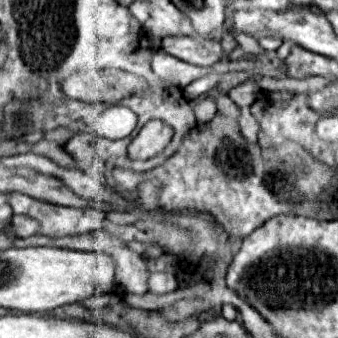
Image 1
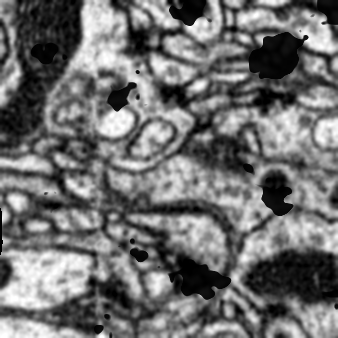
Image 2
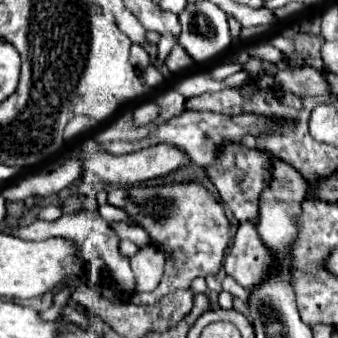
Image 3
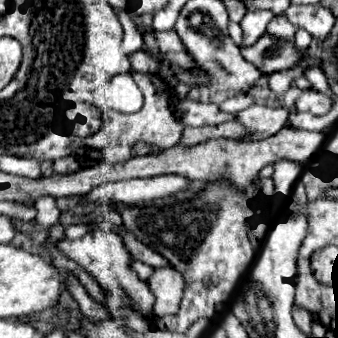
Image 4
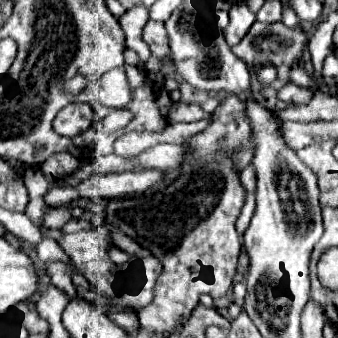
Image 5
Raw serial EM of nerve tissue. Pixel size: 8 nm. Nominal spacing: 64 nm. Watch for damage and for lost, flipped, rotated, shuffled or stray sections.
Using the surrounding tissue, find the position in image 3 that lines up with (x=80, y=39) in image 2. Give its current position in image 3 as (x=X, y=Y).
(x=89, y=57)

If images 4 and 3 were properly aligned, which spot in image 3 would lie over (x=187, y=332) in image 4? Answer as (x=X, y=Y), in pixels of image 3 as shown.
(x=161, y=309)

